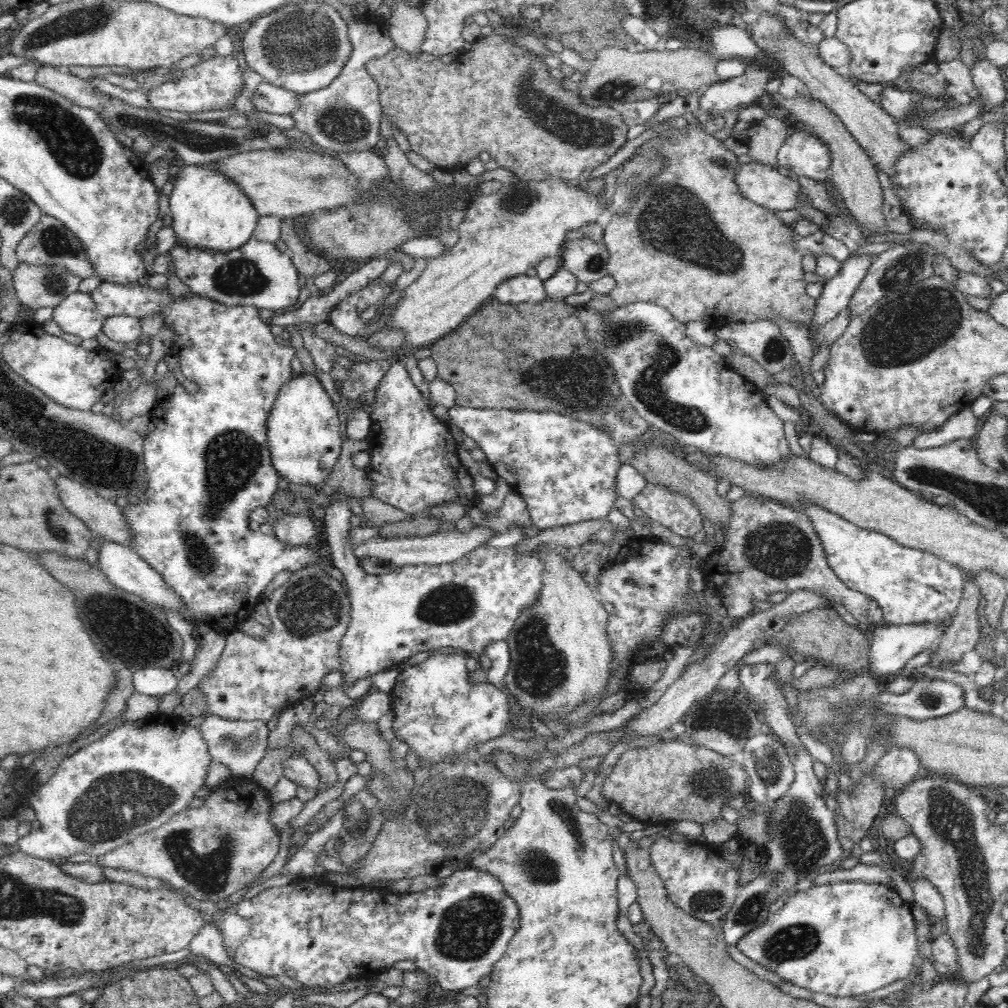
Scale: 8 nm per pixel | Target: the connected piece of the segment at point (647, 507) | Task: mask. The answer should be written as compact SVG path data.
M646 483L632 503L652 520L686 539L703 530L696 505L688 497L672 493L662 485Z

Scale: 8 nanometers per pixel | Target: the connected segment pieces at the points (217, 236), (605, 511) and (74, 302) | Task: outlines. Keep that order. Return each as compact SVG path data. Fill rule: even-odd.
M185 165L173 182L168 208L172 213L171 227L176 233L177 245L187 249L227 253L244 246L253 236L259 219L256 209L248 197L216 169Z
M460 407L449 408L449 417L466 437L473 438L478 447L485 453L488 464L498 474L498 477L504 478L509 483L510 488L514 489L526 501L528 505L533 524L540 531L554 527L576 524L587 520L597 518L607 518L612 510L616 509L616 500L620 496L617 483L618 471L624 465L619 460L619 444L616 444L610 434L606 431L579 418L572 418L569 414L560 414L557 411L534 411L534 410L510 410L510 409L485 409L482 407Z
M76 291L56 306L54 321L64 333L79 336L82 341L97 338L107 320L97 311L90 293Z

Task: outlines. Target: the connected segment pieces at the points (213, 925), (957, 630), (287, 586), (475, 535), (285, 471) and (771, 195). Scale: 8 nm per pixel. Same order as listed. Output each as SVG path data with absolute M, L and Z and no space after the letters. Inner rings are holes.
M212 916L212 918L213 920L206 924L200 930L198 936L189 944L191 954L204 956L204 958L217 965L227 964L234 969L237 964L227 955L224 937L222 937L222 933L218 929L218 918L215 918L215 916Z
M972 576L964 577L963 596L957 613L945 628L945 637L939 644L931 665L938 668L940 662L954 662L967 652L976 648L980 640L980 622L978 621L978 603L983 598L980 586Z
M312 565L306 567L305 569L293 572L290 580L271 594L268 600L267 608L269 610L271 626L268 628L268 632L266 632L266 635L263 638L253 637L241 630L232 631L226 635L224 650L222 650L222 654L220 654L220 658L218 658L216 666L212 668L212 672L210 672L208 676L204 676L204 678L196 684L198 691L202 691L204 696L206 696L206 705L208 705L206 710L226 720L262 721L262 723L266 723L271 726L274 724L277 716L288 705L292 705L292 707L294 707L299 702L302 702L302 700L309 699L314 693L317 693L319 688L322 686L323 680L326 676L328 676L328 674L334 672L334 670L341 670L341 640L351 621L349 594L344 591L344 589L345 588L340 585L340 581L332 578L332 576L326 575L326 573L322 571L321 565Z
M473 525L468 531L462 531L456 528L452 532L434 533L425 537L406 537L385 539L382 537L372 537L370 541L362 546L352 549L352 552L358 556L377 556L384 561L393 563L396 567L406 565L441 565L449 562L456 562L459 558L466 556L469 552L480 547L482 542L494 536L494 531L488 527Z
M296 375L282 388L268 417L267 442L272 467L288 484L318 488L330 476L342 450L340 418L334 402L316 376Z
M758 161L740 164L734 183L748 200L773 211L794 210L805 203L798 180L783 176L775 166Z

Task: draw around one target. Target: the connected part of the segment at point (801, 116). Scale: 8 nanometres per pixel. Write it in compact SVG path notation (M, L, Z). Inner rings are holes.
M779 92L772 94L780 106L787 108L798 122L798 125L807 127L811 132L817 134L831 150L832 164L829 168L829 177L833 181L837 192L849 208L849 212L855 220L862 225L866 234L870 236L891 235L894 232L888 227L886 217L882 211L884 195L882 186L878 181L876 170L868 153L861 144L853 137L853 134L840 121L840 118L828 109L820 101L813 99L810 95L798 95L793 99L785 98Z

